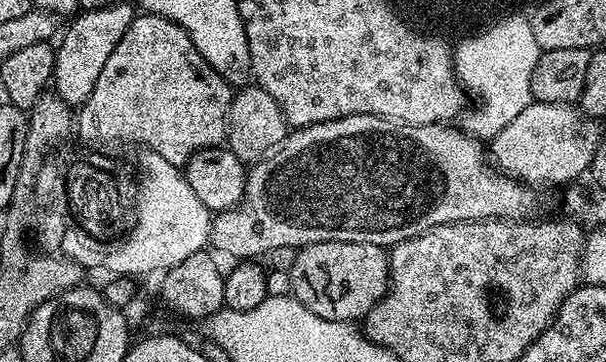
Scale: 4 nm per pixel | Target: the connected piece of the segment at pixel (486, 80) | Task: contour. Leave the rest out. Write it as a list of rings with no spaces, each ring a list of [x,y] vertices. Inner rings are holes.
[[[511,19],[493,31],[488,31],[482,39],[470,39],[460,48],[454,48],[455,78],[470,94],[472,91],[479,98],[488,136],[495,136],[502,127],[509,125],[509,121],[513,121],[513,117],[517,117],[517,113],[521,113],[521,109],[533,101],[531,78],[541,50],[529,29],[531,22],[531,19],[526,22],[523,19]]]

